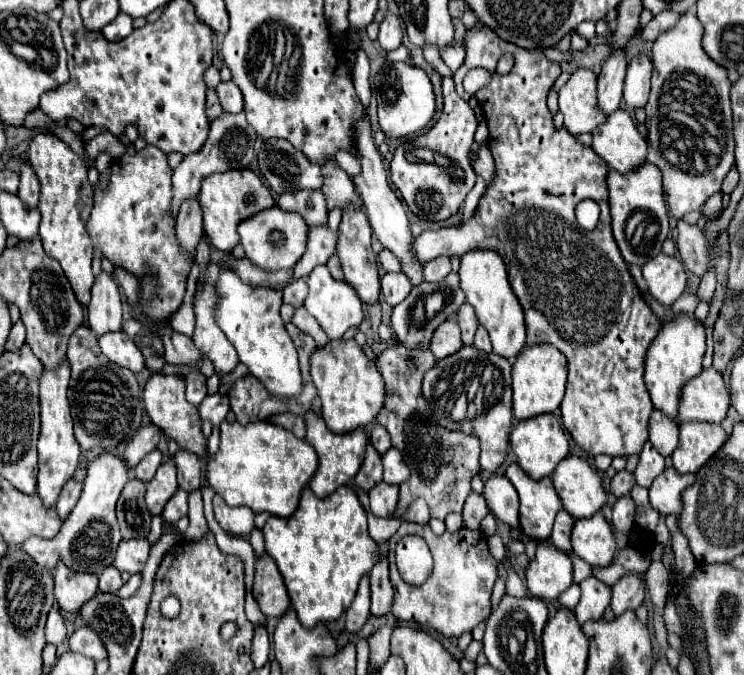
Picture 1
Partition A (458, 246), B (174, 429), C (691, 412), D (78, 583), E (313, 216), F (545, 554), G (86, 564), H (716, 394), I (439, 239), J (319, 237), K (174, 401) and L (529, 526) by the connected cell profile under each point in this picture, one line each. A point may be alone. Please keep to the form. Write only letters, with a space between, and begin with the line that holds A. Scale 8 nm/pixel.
A I
B K
C H
D
E
F
G
J
L

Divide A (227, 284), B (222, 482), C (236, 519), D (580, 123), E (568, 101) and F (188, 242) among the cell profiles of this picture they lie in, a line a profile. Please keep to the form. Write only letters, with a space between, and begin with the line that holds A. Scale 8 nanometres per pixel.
A
B
C
D E
F

